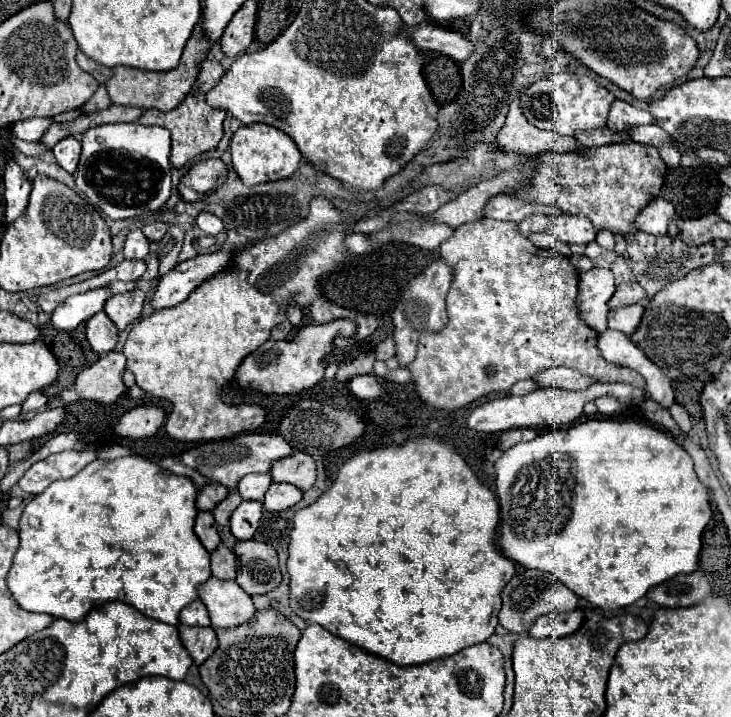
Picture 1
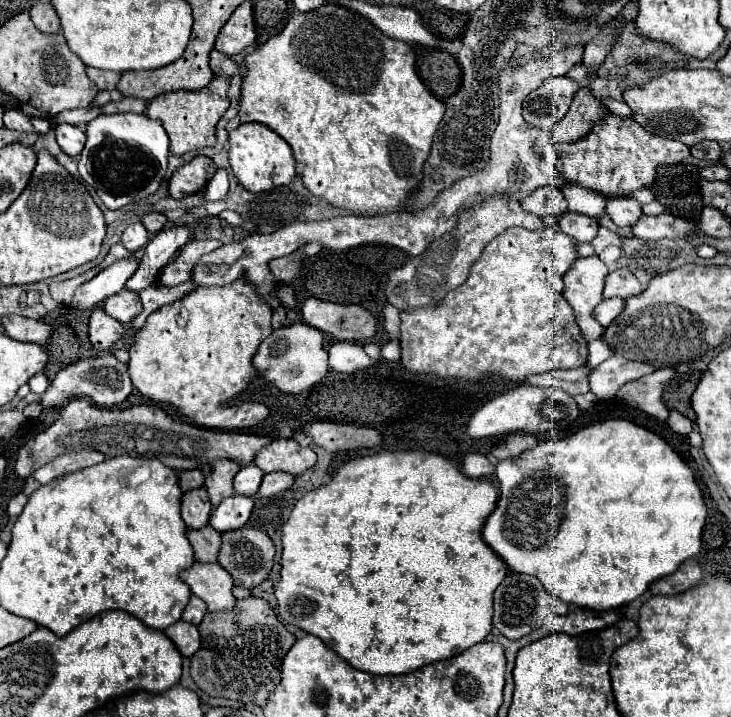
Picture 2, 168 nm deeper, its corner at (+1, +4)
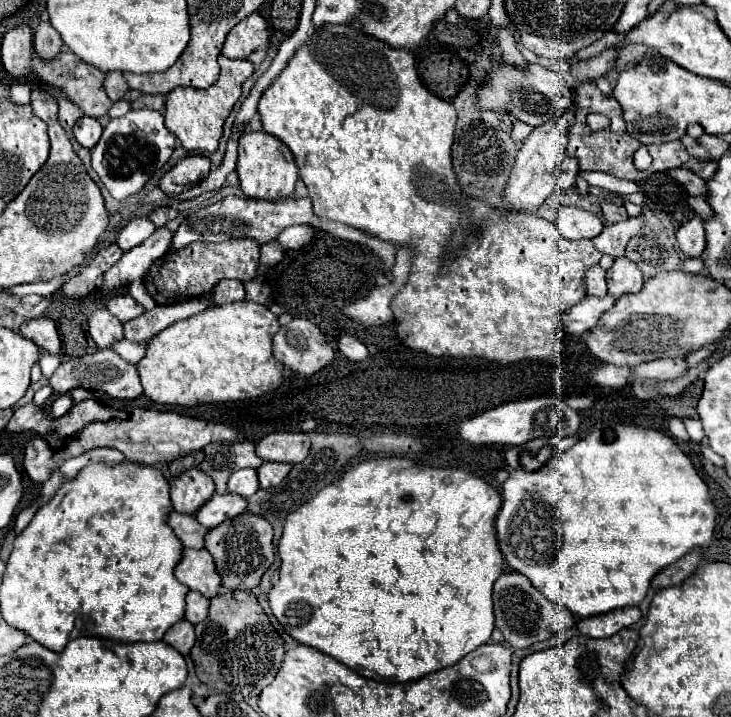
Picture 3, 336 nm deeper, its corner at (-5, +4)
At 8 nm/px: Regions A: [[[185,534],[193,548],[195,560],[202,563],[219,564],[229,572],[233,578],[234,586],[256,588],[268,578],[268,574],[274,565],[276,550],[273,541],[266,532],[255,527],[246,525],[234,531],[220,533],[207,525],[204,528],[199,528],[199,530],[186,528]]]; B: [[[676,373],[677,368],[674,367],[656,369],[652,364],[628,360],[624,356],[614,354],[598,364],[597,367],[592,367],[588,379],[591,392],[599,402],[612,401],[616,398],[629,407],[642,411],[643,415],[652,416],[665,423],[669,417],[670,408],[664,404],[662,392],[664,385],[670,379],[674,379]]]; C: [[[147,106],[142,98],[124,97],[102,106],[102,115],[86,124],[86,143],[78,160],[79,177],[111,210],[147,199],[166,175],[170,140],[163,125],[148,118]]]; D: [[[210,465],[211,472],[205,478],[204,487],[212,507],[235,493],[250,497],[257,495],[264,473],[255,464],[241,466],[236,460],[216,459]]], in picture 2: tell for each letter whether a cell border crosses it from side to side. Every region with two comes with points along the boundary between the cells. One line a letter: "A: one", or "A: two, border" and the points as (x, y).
A: two, border (220, 533), (220, 545), (216, 555), (216, 562)
B: two, border (656, 370), (638, 379), (628, 381), (615, 394), (615, 397)
C: two, border (102, 113), (124, 112), (145, 113)
D: two, border (241, 466), (232, 477), (235, 492)

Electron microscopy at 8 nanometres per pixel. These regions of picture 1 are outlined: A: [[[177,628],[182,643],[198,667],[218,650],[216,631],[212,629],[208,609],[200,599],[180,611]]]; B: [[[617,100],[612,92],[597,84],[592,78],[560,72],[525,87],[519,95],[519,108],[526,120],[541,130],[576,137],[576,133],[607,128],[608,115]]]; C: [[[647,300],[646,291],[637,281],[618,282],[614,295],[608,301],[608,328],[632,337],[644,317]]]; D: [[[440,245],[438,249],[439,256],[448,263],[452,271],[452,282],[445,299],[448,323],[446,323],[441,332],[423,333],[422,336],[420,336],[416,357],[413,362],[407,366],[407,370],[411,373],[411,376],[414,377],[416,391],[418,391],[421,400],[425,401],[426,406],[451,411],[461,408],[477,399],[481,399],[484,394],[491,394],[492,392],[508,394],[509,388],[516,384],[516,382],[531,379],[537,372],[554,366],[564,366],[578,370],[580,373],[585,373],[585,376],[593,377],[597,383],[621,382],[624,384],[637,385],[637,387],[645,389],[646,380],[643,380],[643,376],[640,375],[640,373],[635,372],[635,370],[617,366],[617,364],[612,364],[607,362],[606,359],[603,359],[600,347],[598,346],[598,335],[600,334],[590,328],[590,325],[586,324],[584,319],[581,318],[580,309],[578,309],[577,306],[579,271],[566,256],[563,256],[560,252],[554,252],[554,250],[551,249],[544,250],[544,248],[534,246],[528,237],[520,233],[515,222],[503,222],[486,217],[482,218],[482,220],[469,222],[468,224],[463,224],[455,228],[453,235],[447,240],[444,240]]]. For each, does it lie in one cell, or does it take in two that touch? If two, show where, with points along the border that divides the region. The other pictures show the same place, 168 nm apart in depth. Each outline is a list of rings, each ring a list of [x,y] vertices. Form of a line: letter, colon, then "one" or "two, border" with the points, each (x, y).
A: two, border (179, 624), (195, 625), (210, 627)
B: one
C: two, border (643, 304), (641, 302), (631, 303), (609, 311)
D: one

